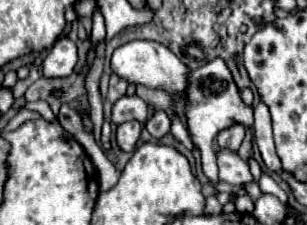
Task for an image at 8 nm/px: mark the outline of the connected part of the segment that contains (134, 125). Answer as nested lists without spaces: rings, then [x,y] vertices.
[[[126,121],[126,123],[118,125],[118,131],[116,131],[118,147],[122,151],[132,151],[140,139],[140,131],[142,131],[140,121]]]

